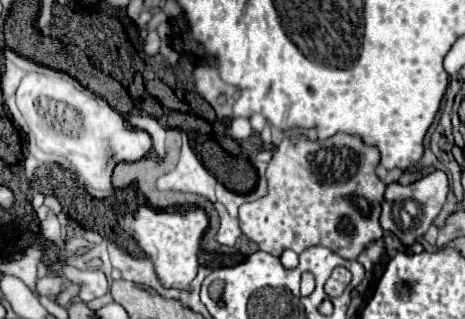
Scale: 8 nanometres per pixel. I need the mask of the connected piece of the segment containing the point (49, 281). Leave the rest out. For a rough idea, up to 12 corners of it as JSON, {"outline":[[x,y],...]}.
{"outline":[[45,275],[37,281],[39,295],[53,295],[67,283],[63,275]]}

